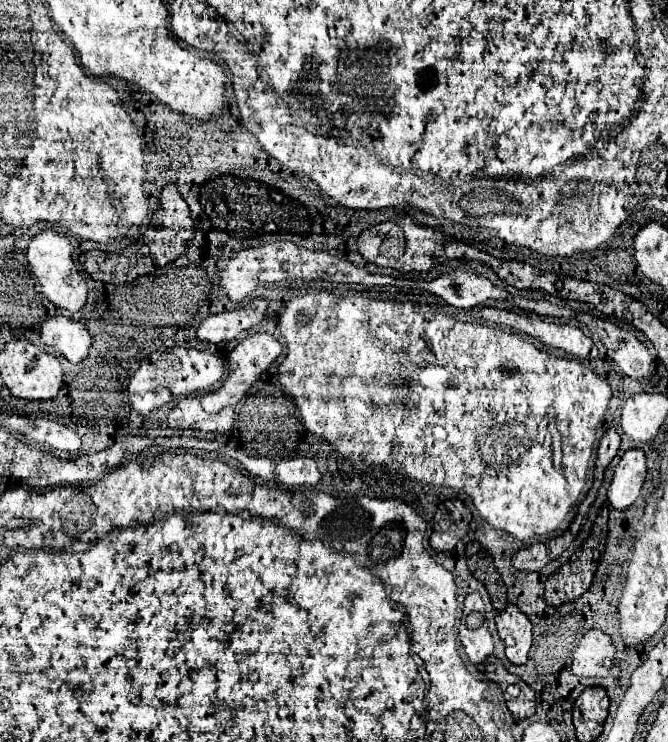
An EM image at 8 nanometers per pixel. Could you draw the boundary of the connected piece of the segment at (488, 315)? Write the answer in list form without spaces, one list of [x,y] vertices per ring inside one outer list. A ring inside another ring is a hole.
[[[483,307],[481,317],[487,323],[493,325],[507,325],[517,331],[523,331],[535,339],[539,339],[539,345],[545,345],[547,349],[563,349],[569,355],[577,355],[583,359],[595,359],[598,357],[598,349],[595,343],[573,325],[555,325],[547,323],[543,319],[529,319],[527,315],[515,313],[511,309],[499,309],[499,307]]]

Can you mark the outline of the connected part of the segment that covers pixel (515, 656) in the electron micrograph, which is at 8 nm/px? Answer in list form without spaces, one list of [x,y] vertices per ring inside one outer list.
[[[507,605],[495,619],[505,655],[513,665],[525,665],[531,649],[531,621],[515,605]]]

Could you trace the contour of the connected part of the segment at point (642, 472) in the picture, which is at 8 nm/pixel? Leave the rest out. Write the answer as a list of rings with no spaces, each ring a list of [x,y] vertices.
[[[641,449],[627,451],[615,467],[615,475],[607,491],[609,503],[619,511],[629,509],[639,497],[645,477],[647,477],[647,455]]]

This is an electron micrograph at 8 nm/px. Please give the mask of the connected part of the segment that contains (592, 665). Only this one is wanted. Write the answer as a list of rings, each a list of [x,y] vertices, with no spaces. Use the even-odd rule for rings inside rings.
[[[601,629],[587,631],[587,639],[579,643],[573,655],[573,673],[583,677],[607,677],[615,663],[615,645]]]

